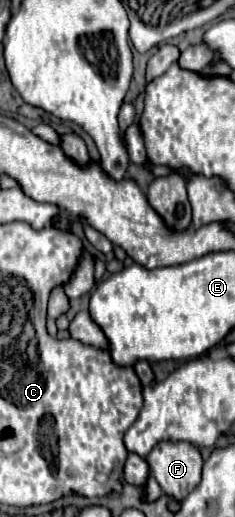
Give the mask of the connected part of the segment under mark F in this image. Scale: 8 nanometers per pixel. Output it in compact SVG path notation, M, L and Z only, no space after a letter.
M162 441L152 449L146 461L162 491L176 501L182 501L200 483L202 457L190 443Z

